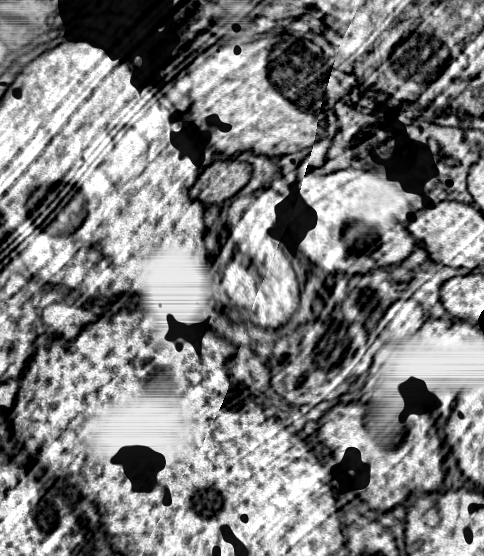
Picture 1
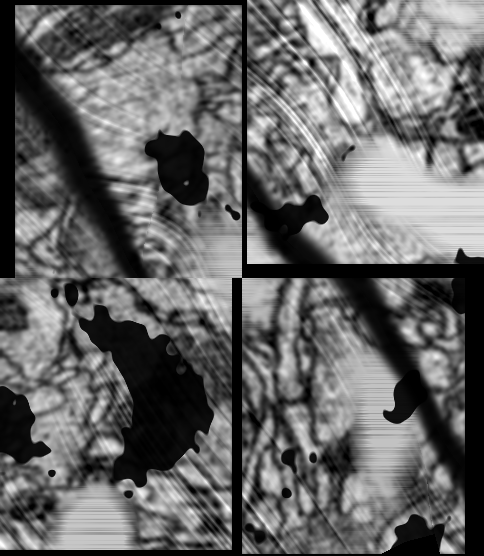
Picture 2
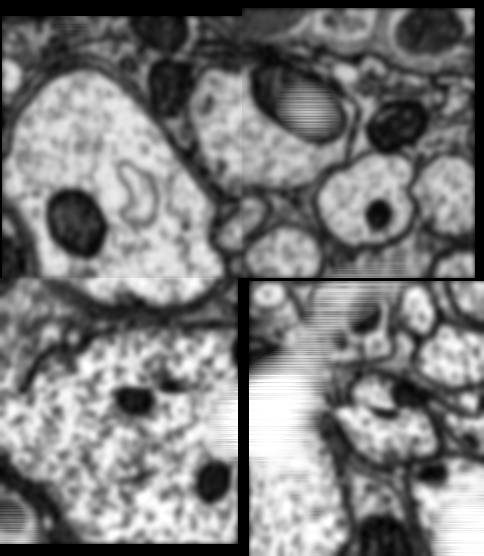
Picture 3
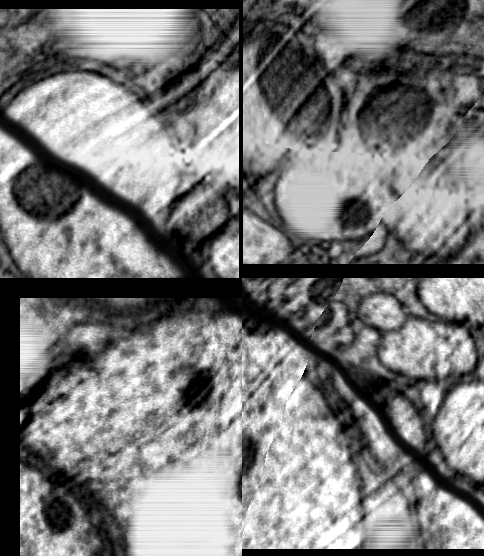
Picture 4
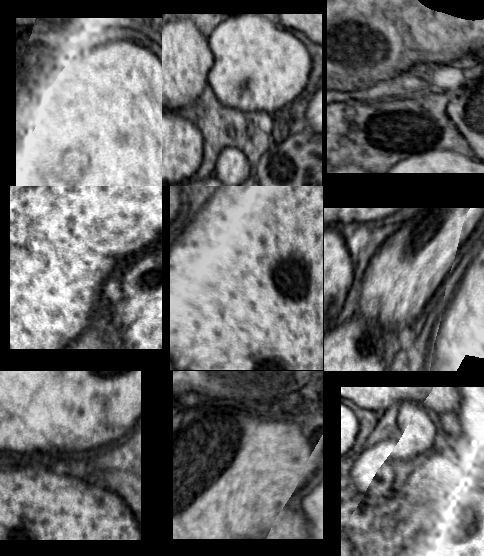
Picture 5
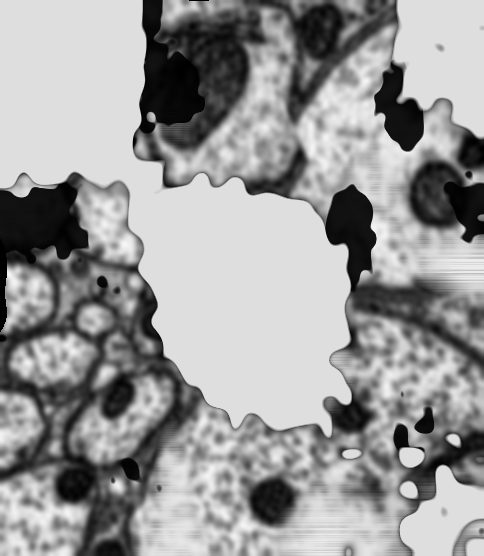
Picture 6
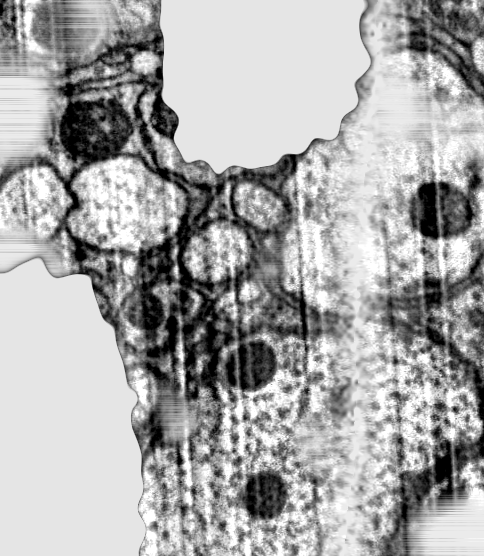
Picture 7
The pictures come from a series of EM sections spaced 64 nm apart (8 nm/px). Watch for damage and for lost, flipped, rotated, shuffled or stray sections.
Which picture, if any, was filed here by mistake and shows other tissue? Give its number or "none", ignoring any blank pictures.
2

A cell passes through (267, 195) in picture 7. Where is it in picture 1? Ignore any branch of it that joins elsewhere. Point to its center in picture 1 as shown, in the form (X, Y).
(218, 181)

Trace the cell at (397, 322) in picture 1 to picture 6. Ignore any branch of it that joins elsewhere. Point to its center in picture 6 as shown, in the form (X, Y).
(95, 319)

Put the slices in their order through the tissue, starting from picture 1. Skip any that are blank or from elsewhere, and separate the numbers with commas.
1, 4, 3, 5, 7, 6

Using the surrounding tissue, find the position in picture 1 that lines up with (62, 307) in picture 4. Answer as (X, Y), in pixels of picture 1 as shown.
(45, 290)

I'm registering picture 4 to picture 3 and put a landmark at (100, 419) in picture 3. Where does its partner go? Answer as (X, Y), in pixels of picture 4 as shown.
(160, 415)

